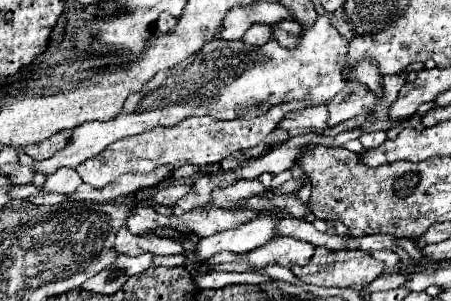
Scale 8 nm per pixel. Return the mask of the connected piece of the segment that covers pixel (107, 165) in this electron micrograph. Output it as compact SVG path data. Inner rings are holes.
M298 100L298 102L286 104L286 106L274 106L264 116L252 118L252 120L216 120L210 116L190 116L172 128L156 126L150 132L122 138L122 140L110 144L100 156L82 162L76 168L76 172L80 174L80 178L86 184L90 184L94 188L104 188L108 182L112 182L118 176L128 174L128 172L142 174L142 172L152 172L158 166L170 166L172 170L176 170L182 164L196 164L196 166L218 164L228 154L232 154L236 150L254 148L254 146L262 144L264 138L278 126L278 122L284 118L286 112L300 110L306 106L314 106L314 102Z

